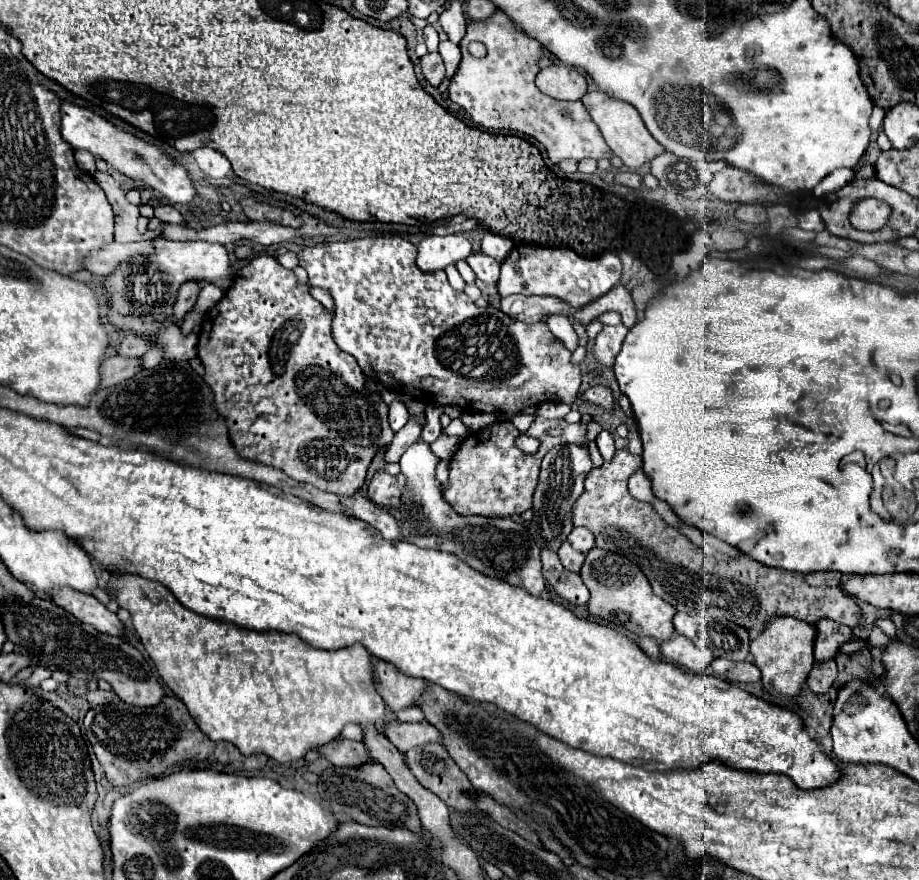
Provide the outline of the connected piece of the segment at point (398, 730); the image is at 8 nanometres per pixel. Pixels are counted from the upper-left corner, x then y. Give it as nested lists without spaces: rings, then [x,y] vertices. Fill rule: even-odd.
[[[393,720],[393,722],[387,722],[385,724],[385,734],[389,736],[389,740],[395,744],[395,748],[399,750],[399,752],[407,752],[407,750],[411,750],[411,748],[423,748],[425,744],[441,744],[441,746],[445,746],[443,742],[441,742],[441,736],[437,734],[437,728],[433,728],[429,722],[417,722],[417,724],[405,724],[405,722],[397,722],[397,720]]]

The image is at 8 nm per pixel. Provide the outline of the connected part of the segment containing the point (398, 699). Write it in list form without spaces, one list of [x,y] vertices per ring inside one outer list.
[[[373,660],[373,662],[375,662],[373,678],[377,680],[375,688],[389,706],[389,710],[395,714],[403,708],[417,706],[419,698],[425,692],[427,682],[421,678],[409,678],[387,662],[381,660]]]

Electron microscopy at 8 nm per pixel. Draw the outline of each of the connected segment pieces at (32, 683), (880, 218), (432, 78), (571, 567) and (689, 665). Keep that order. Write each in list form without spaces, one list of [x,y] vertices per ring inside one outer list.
[[[36,666],[32,675],[26,680],[26,685],[31,688],[38,687],[43,680],[50,678],[51,674],[52,671],[48,668]]]
[[[867,198],[867,200],[857,200],[853,206],[853,212],[849,216],[849,222],[859,228],[859,230],[881,230],[885,226],[885,220],[889,220],[889,204],[877,200],[877,198]]]
[[[429,52],[421,58],[421,68],[423,68],[423,76],[429,80],[431,86],[439,86],[443,76],[445,76],[445,64],[439,52]]]
[[[563,542],[561,548],[559,548],[559,558],[561,558],[561,564],[569,570],[569,572],[579,572],[581,570],[581,564],[585,560],[585,554],[573,550],[573,546],[569,542]]]
[[[679,634],[661,642],[659,650],[661,650],[663,660],[683,666],[687,670],[693,670],[697,674],[705,672],[713,660],[713,654],[709,648],[695,646],[691,640],[687,640],[685,636],[679,636]]]

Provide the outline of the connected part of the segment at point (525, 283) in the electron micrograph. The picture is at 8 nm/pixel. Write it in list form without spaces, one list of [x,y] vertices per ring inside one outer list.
[[[515,244],[511,254],[501,264],[501,278],[497,290],[501,296],[525,294],[525,296],[557,296],[571,306],[585,306],[595,298],[609,292],[621,278],[621,260],[613,252],[605,252],[595,258],[581,258],[569,248],[541,248]]]

